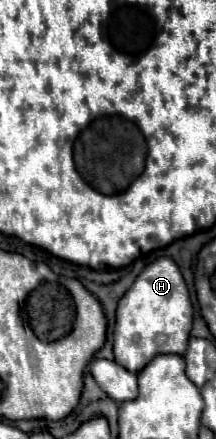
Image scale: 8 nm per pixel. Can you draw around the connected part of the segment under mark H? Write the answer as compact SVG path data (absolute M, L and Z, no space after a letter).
M159 258L143 268L133 286L117 304L113 352L117 364L139 372L155 354L183 354L191 332L191 300L179 266L173 258Z

